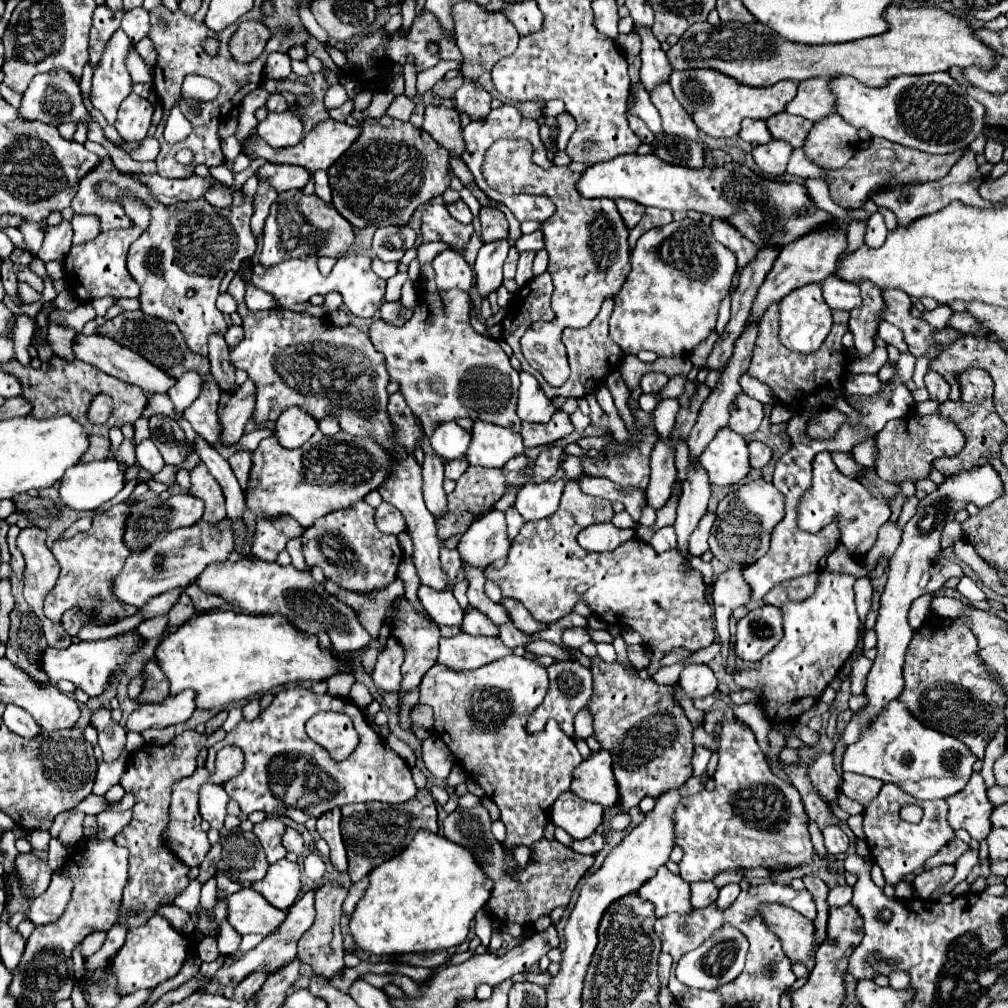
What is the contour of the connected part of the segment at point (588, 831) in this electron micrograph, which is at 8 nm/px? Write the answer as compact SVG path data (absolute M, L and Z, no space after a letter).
M562 793L552 805L552 821L572 839L590 837L602 823L602 805L582 801L574 793Z

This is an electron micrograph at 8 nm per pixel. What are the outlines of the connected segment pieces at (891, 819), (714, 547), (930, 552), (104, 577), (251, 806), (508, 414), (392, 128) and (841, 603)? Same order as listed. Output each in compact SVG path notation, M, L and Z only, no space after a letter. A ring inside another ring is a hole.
M886 783L882 785L876 799L864 809L864 833L866 841L870 845L870 853L874 863L880 865L886 883L896 885L900 883L908 873L920 871L924 861L932 857L940 847L948 845L948 841L954 837L952 827L948 825L948 803L946 801L920 801L910 795L906 795L900 787ZM904 805L918 805L924 811L924 817L920 823L908 823L900 819L900 809Z
M756 479L746 485L740 485L736 487L736 491L726 495L716 509L716 521L710 533L710 551L726 567L744 569L756 563L762 555L766 555L766 551L770 549L772 529L782 517L784 517L784 497L772 483Z
M988 465L984 467L976 467L970 471L960 471L954 477L944 479L944 483L930 493L928 497L924 497L918 503L916 515L906 523L904 527L904 535L902 535L902 543L898 545L896 553L888 559L888 581L886 581L886 589L880 597L880 615L876 621L876 633L878 633L878 655L874 659L874 665L868 673L868 683L866 683L866 697L868 697L868 705L864 707L864 711L860 711L860 715L854 715L852 721L848 723L846 731L844 731L844 745L850 745L850 741L858 741L862 727L880 713L880 709L890 703L892 699L896 699L902 689L904 689L904 679L902 679L902 667L904 667L904 657L906 657L906 649L908 643L914 635L914 629L908 625L906 617L908 617L908 609L912 605L914 599L918 599L924 593L930 591L938 591L946 579L950 577L962 577L962 569L960 565L946 561L940 555L940 533L942 527L946 525L946 521L954 519L954 513L958 509L964 509L966 501L976 503L978 507L984 507L988 503L992 503L994 499L998 499L1002 495L1002 485L1000 485L1000 477L996 477L996 471Z
M128 503L110 507L108 511L94 517L90 531L78 533L70 539L54 541L52 553L54 553L56 561L60 563L60 577L44 601L44 615L50 621L60 623L60 615L74 605L80 605L86 611L96 611L100 615L100 619L106 619L108 623L114 623L114 617L116 617L116 621L122 619L122 615L120 615L122 603L112 593L112 581L116 579L116 573L120 573L120 569L124 567L124 561L130 555L130 551L126 549L126 545L122 541L128 507L130 507Z
M294 687L284 689L276 693L274 701L266 711L262 711L254 721L240 721L220 743L208 749L206 769L214 769L214 757L216 751L226 745L236 745L244 753L244 769L240 775L228 779L222 787L226 793L238 801L242 813L254 813L264 811L268 815L284 815L294 819L296 823L306 823L310 817L318 819L320 815L332 811L334 807L342 807L348 803L368 803L368 801L382 801L382 803L404 803L416 795L416 785L412 779L412 773L402 757L398 757L386 741L382 741L372 727L364 719L364 727L360 727L360 745L358 749L342 763L336 763L326 749L316 745L304 731L304 723L318 711L346 711L346 701L340 697L330 695L316 695L310 689Z
M430 263L420 267L420 279L416 283L416 289L418 289L418 305L414 309L412 319L402 327L394 327L378 319L370 327L370 341L386 357L390 379L400 383L400 391L404 393L412 413L420 417L424 433L430 437L432 429L436 429L438 423L446 423L452 419L458 421L462 417L472 419L472 415L474 419L508 427L518 433L520 431L520 417L516 415L518 371L514 371L508 355L494 339L478 335L470 325L468 293L460 289L440 289L434 283L434 273Z
M384 115L382 119L366 119L360 137L354 145L328 169L332 185L332 205L346 217L354 227L384 227L384 225L406 225L416 207L428 203L430 199L442 195L450 185L448 175L448 151L438 145L428 133L414 127L412 123L402 123Z
M822 571L818 575L818 585L812 597L800 603L788 601L780 607L786 627L786 635L782 637L782 641L760 661L758 667L746 667L734 673L734 681L738 687L760 691L758 703L770 723L770 761L780 761L778 755L788 743L784 727L788 727L790 733L806 745L816 745L820 741L820 731L812 731L798 721L802 713L816 705L822 691L832 683L832 679L840 673L840 669L856 649L860 619L854 605L854 581L856 577L846 573Z

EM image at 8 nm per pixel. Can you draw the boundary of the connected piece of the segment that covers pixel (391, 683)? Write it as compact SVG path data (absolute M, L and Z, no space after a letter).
M388 639L386 651L382 651L378 655L378 663L372 673L372 679L378 689L382 689L386 693L400 691L400 681L402 681L400 665L402 665L402 661L404 661L404 649L398 645L398 641Z

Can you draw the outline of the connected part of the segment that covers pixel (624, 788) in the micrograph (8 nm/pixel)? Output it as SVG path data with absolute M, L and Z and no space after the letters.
M590 657L594 677L594 695L588 711L594 717L594 737L612 755L614 775L620 789L620 807L628 811L638 807L644 797L660 797L664 789L678 789L690 775L694 751L692 723L676 703L670 685L656 685L652 679L630 677L622 665Z

